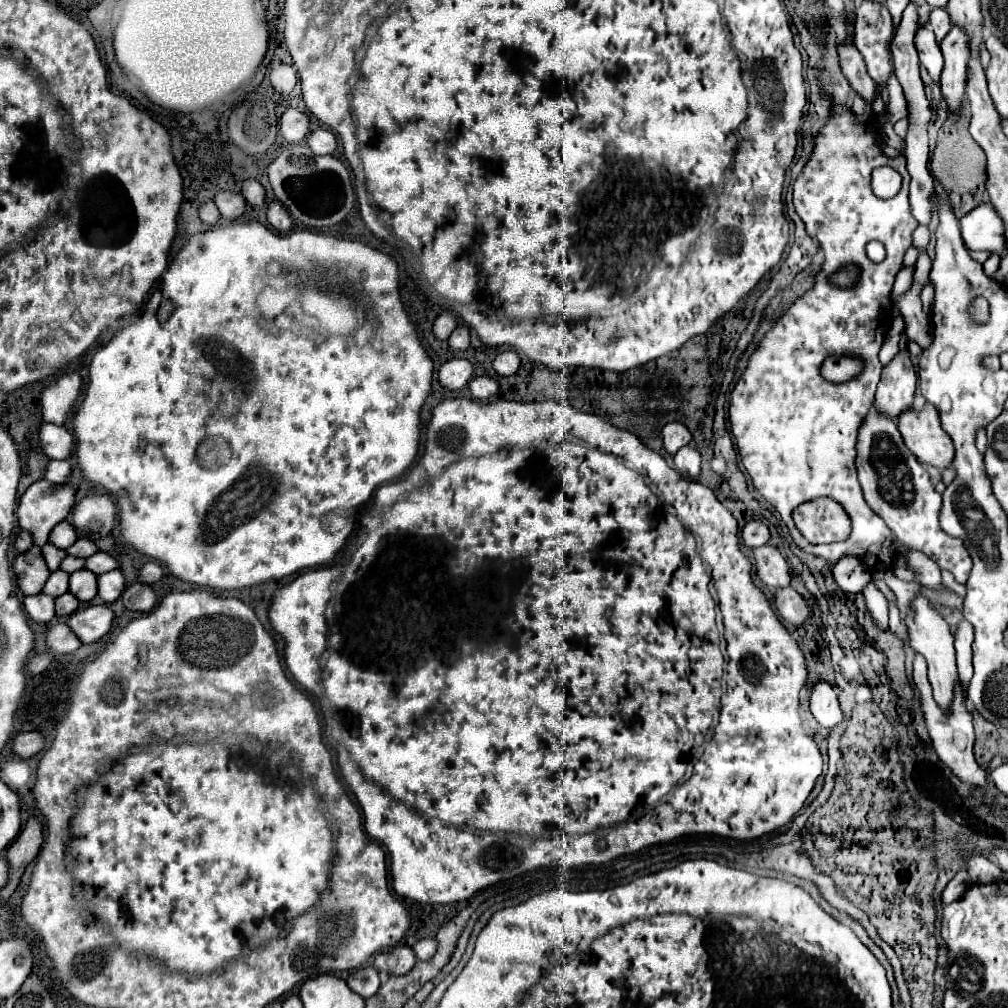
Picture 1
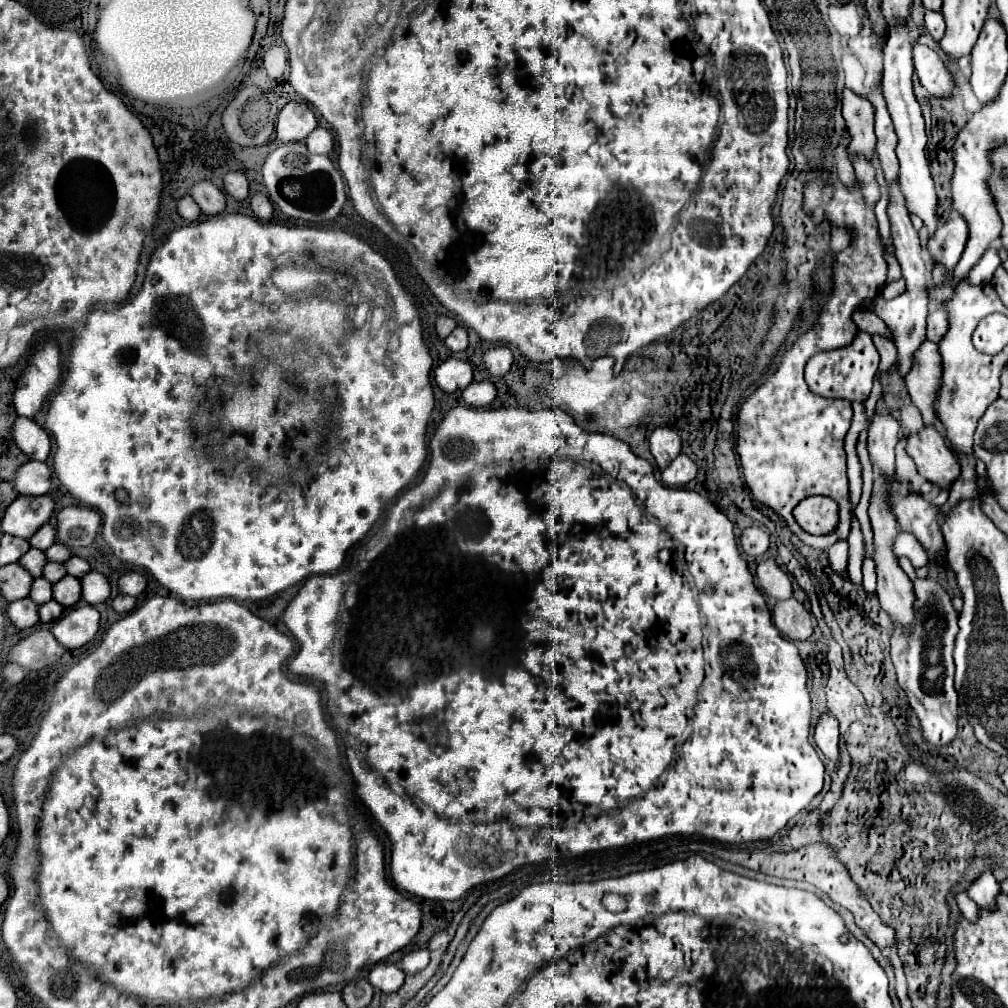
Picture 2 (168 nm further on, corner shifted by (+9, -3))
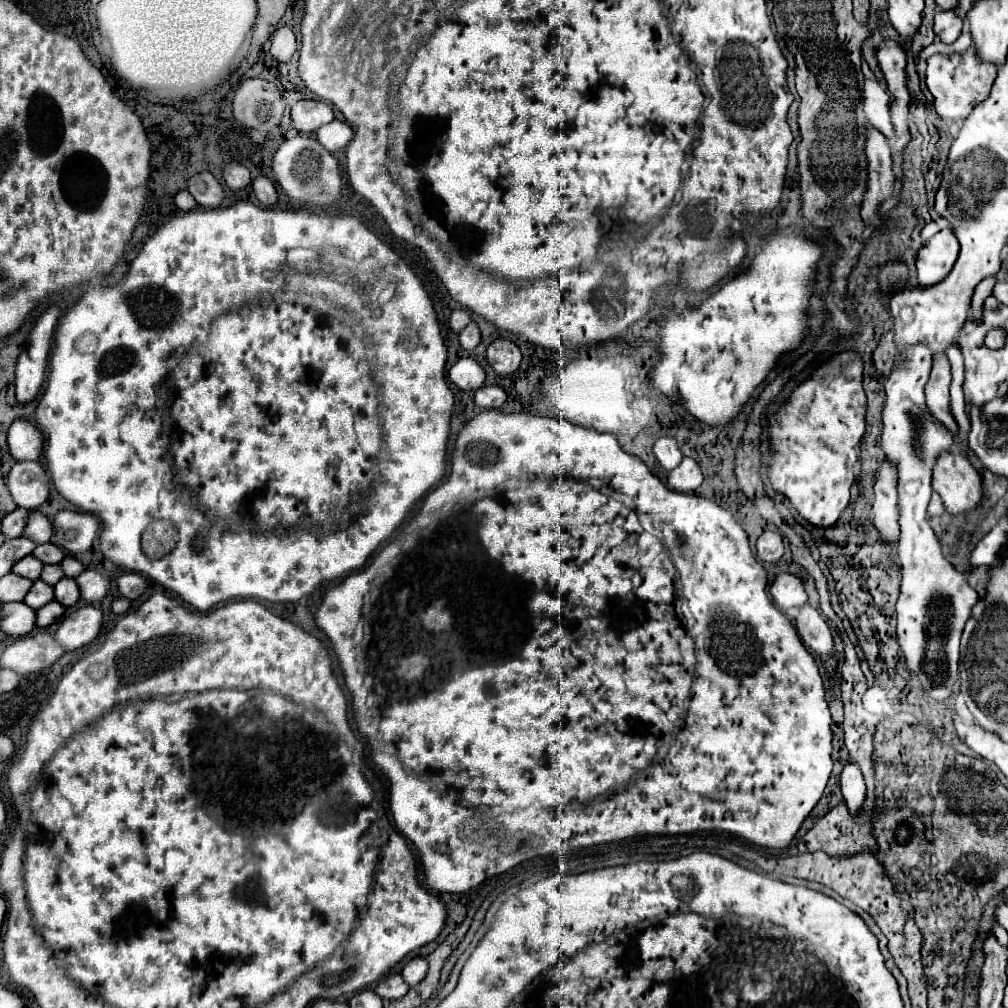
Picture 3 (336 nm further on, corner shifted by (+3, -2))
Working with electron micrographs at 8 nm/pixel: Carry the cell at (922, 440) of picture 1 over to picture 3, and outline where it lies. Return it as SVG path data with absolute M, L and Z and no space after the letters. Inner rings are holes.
M950 451L950 455L938 459L932 489L942 497L950 515L968 513L980 507L988 495L980 471L974 469L968 457L960 451Z

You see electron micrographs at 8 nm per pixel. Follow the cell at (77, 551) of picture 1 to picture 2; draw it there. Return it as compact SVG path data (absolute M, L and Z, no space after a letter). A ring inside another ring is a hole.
M60 542L52 544L52 548L48 548L44 554L46 554L46 558L48 558L48 560L52 560L52 562L62 562L62 564L72 556L70 548L68 548L68 546L64 546L64 544L60 544Z

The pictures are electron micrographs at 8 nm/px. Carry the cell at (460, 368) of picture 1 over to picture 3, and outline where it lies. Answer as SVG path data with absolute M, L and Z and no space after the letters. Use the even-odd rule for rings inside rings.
M460 359L450 367L448 379L462 391L476 391L484 385L486 373L474 359Z

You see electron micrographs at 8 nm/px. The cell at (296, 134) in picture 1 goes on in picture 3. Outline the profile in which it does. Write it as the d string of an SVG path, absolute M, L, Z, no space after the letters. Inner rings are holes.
M304 99L292 107L294 129L300 133L314 133L316 129L330 123L332 119L334 119L334 111L324 101Z

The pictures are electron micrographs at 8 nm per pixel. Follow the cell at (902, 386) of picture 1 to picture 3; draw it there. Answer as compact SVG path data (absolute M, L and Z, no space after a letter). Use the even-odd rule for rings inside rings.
M882 461L876 483L874 483L874 503L872 503L872 519L882 539L896 549L898 547L898 493L894 491L894 467Z

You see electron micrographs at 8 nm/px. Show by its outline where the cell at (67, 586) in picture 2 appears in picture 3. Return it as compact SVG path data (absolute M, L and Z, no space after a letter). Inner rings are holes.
M62 577L62 581L58 581L54 585L54 599L58 603L62 603L64 607L76 605L76 601L80 599L80 591L78 591L76 581L74 579L68 579L68 577Z

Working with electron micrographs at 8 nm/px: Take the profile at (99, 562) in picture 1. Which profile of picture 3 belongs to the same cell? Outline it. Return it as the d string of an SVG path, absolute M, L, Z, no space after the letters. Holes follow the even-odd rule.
M64 557L60 567L62 567L66 577L78 577L84 571L84 565L78 559L74 559L74 557Z

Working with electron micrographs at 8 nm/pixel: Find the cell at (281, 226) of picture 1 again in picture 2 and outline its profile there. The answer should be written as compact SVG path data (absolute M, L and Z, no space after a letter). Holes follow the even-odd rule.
M260 192L254 194L254 196L250 198L250 208L252 208L252 212L256 214L258 220L262 220L262 222L270 222L270 220L272 220L274 208L272 208L270 200L268 200L264 194L260 194Z

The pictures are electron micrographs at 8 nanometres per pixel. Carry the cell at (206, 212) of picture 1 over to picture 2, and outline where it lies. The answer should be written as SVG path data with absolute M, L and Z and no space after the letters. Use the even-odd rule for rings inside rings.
M184 196L182 200L178 200L178 214L188 222L196 222L202 212L200 206L192 200L192 196Z

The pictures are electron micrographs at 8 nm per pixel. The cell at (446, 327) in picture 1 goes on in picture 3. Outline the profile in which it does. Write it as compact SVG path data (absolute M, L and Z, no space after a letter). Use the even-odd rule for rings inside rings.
M464 309L452 311L452 315L450 315L450 329L452 329L454 333L460 333L470 321L472 321L472 317L470 317L468 311L464 311Z

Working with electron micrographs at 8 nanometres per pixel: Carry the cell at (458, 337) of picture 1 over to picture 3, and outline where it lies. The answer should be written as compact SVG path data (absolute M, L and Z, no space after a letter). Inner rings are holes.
M472 321L472 323L460 333L460 345L470 351L470 349L474 349L478 343L480 343L480 329L478 329L478 325Z

